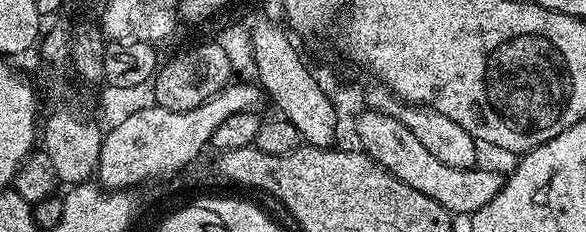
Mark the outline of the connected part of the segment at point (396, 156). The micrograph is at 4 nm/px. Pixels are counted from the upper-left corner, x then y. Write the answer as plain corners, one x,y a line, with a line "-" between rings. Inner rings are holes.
365,108
362,111
357,118
360,149
371,155
383,168
387,168
387,172
403,180
403,184
411,184
415,192
423,192
423,196
431,196
431,200
443,204
443,208
450,214
472,216
501,191
502,175
497,175
493,170
481,170
482,168
451,168
451,164
443,164
443,160
431,156
431,152
427,152
427,148
423,148
422,142
415,136
415,132
407,128
407,124
378,110

